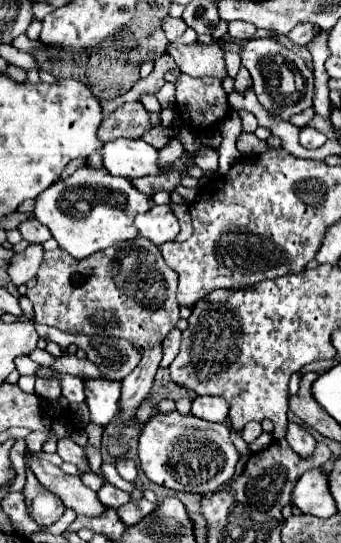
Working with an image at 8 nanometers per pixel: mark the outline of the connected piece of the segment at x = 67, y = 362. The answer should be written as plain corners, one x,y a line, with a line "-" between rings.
62,355
62,357
58,357
56,363
52,365
52,369
62,371
62,373
70,373
70,375
82,377
82,379
104,379
100,369
96,369
96,365
92,365
92,361
80,359
76,355

